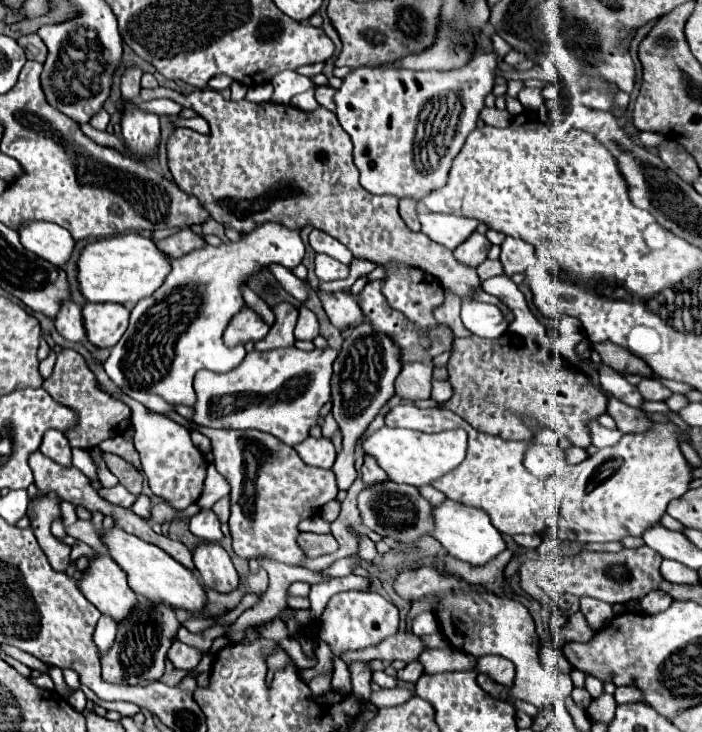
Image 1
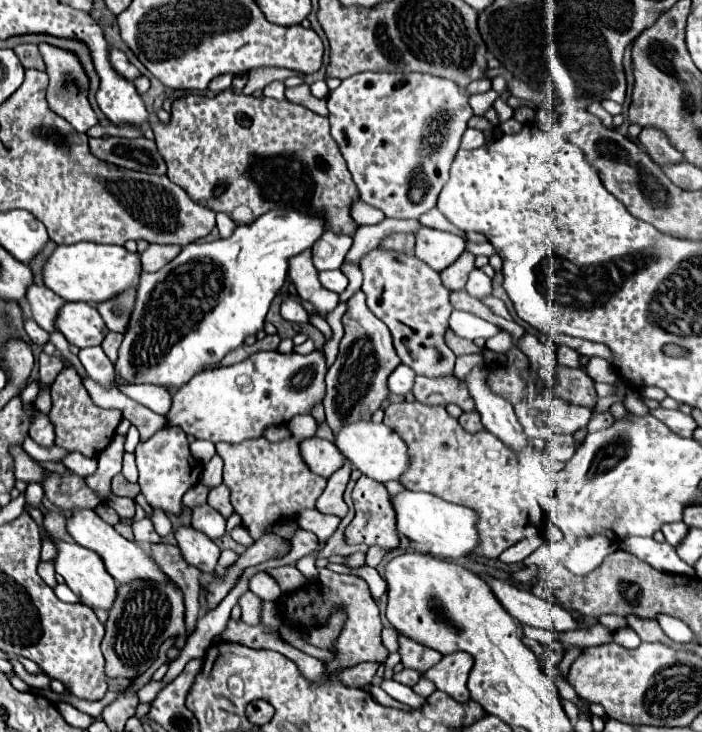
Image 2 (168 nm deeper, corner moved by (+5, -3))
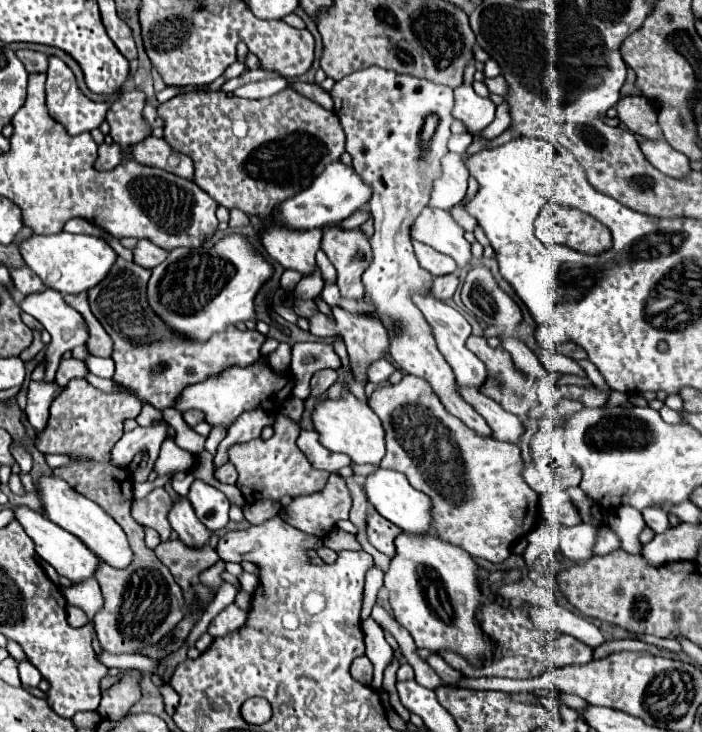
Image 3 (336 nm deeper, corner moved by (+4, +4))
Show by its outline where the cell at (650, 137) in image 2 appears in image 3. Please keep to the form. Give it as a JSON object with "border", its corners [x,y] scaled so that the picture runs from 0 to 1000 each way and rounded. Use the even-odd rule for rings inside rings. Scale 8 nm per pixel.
{"border":[[[897,131],[897,134],[886,134],[880,142],[880,161],[889,167],[889,172],[920,189],[920,191],[946,191],[943,189],[943,178],[934,167],[934,145],[926,142],[923,134],[912,134],[912,131]]]}

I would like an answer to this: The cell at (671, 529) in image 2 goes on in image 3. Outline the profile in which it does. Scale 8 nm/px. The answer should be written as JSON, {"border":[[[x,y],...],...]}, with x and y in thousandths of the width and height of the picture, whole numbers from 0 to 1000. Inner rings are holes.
{"border":[[[920,694],[920,697],[915,699],[915,705],[917,705],[920,716],[923,716],[934,730],[949,727],[949,724],[954,721],[952,702],[949,702],[946,697],[940,697],[940,694]]]}

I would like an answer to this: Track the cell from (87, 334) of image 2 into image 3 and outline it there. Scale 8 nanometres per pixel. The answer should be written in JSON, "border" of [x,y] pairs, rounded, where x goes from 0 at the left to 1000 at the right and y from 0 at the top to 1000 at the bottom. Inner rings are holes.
{"border":[[[68,393],[66,399],[57,399],[57,402],[43,402],[31,410],[31,423],[40,426],[43,432],[48,432],[74,459],[74,467],[66,478],[66,514],[63,519],[74,519],[77,511],[80,511],[80,503],[83,503],[83,492],[88,489],[91,481],[108,475],[108,473],[117,473],[123,470],[123,437],[117,434],[117,429],[111,429],[111,423],[105,423],[103,418],[94,418],[91,413],[91,404],[74,393]]]}

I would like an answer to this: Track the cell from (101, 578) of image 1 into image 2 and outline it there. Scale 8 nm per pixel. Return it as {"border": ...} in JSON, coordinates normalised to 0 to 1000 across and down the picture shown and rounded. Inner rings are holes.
{"border":[[[73,734],[73,739],[81,747],[81,758],[75,761],[75,772],[78,780],[93,791],[93,796],[98,799],[98,805],[124,827],[132,832],[150,832],[155,835],[161,829],[161,816],[167,816],[167,796],[161,794],[161,788],[152,783],[152,777],[147,775],[144,761],[135,753],[127,753],[110,742],[95,742],[95,739],[84,739],[78,734]]]}

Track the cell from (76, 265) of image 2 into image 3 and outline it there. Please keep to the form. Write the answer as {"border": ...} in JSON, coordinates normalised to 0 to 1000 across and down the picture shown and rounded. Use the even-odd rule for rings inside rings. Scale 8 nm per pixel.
{"border":[[[85,317],[77,322],[48,320],[43,328],[31,331],[28,344],[40,366],[46,366],[66,391],[88,402],[114,402],[131,396],[131,391],[137,391],[151,380],[151,374],[157,372],[157,366],[168,352],[168,347],[160,342],[160,336],[151,328],[123,320],[97,320],[97,317]]]}

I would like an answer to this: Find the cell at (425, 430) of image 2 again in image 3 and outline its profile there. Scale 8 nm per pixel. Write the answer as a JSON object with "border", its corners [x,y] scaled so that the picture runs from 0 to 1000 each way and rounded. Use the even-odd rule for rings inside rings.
{"border":[[[575,514],[570,525],[544,527],[524,544],[527,557],[541,568],[550,587],[550,623],[541,631],[544,639],[573,645],[581,658],[613,678],[618,689],[618,721],[632,740],[655,746],[670,760],[689,762],[695,768],[718,768],[726,760],[729,743],[746,735],[764,713],[764,675],[752,667],[744,653],[746,628],[735,607],[715,604],[707,598],[687,598],[675,593],[655,571],[644,568],[613,525],[601,516]]]}

